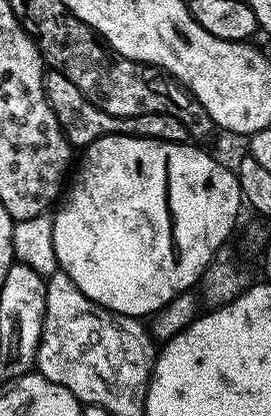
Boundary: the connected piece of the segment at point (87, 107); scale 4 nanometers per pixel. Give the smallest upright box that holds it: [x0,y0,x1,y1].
[44,69,188,147]

